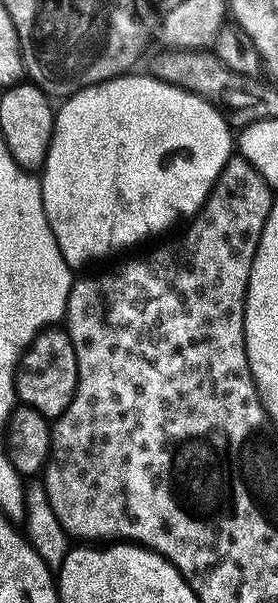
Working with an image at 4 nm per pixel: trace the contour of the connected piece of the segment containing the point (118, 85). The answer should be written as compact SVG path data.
M126 72L119 78L100 82L91 88L79 91L78 94L70 94L62 101L65 103L56 111L53 120L53 139L45 157L44 167L40 171L39 181L49 226L53 229L53 235L59 244L59 252L63 252L63 260L67 260L71 268L85 266L88 262L95 261L96 258L105 258L112 250L125 250L128 246L137 246L140 242L145 242L148 238L163 233L168 226L175 225L180 218L192 219L209 199L223 168L228 164L230 158L234 157L235 134L234 131L229 131L229 126L225 123L224 118L226 115L218 107L208 102L206 98L200 98L198 94L192 94L183 88L154 78L148 72L137 73Z

